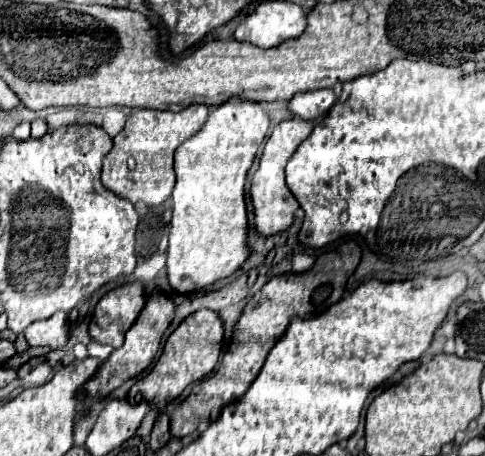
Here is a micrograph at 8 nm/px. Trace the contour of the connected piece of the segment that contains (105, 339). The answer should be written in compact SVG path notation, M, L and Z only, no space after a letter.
M138 281L124 283L112 289L94 307L90 319L90 337L114 349L122 347L124 335L136 321L144 303L146 291Z

